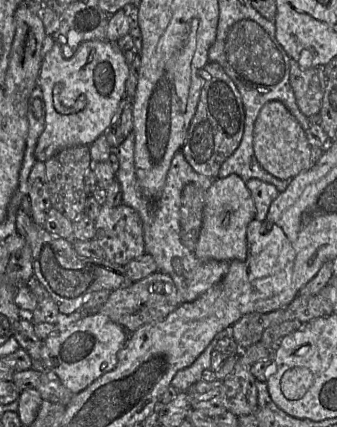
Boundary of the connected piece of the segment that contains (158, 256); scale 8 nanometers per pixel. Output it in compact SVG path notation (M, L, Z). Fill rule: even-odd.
M132 132L118 147L113 149L113 152L119 158L119 168L116 172L116 179L119 181L122 193L123 203L136 210L143 223L143 234L145 242L145 252L153 256L158 271L163 272L171 276L178 288L179 296L181 297L181 304L185 302L191 302L204 294L206 291L216 286L221 282L229 269L229 262L200 259L195 253L189 250L181 240L181 203L183 189L189 183L195 183L203 190L207 190L215 179L209 178L203 174L195 172L190 164L186 161L182 152L177 152L171 162L170 168L167 172L166 181L161 194L156 200L151 200L140 186L138 180L137 170L135 167L135 133Z

